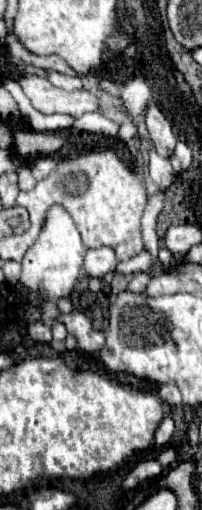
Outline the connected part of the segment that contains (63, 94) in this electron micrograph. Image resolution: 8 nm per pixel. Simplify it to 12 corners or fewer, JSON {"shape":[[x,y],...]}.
{"shape":[[21,74],[17,82],[33,108],[77,118],[99,110],[87,90],[67,92],[47,78]]}

